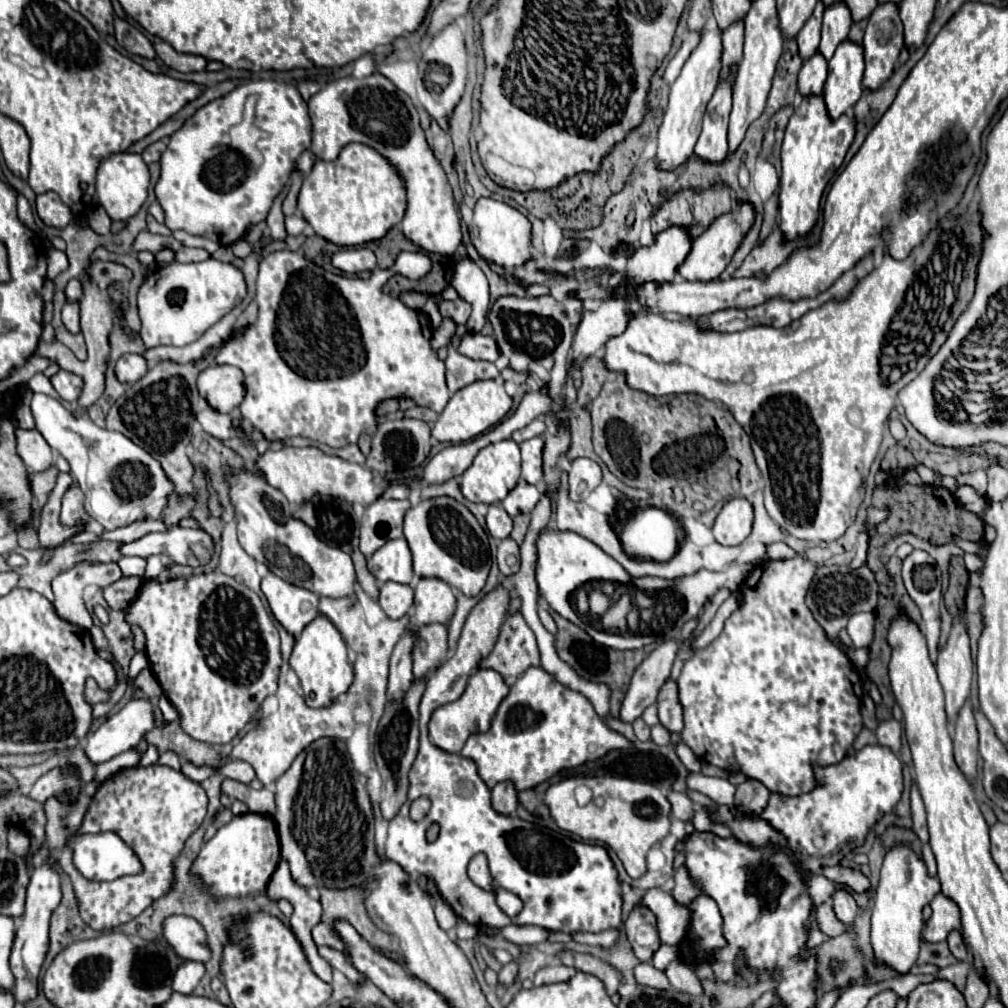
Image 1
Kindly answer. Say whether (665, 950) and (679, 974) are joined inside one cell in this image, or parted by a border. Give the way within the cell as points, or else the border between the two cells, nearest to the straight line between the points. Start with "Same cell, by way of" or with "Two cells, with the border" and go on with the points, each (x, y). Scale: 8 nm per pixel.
Two cells, with the border (664, 972), (666, 970), (666, 967), (668, 967), (668, 965), (672, 961), (675, 961), (679, 958)

